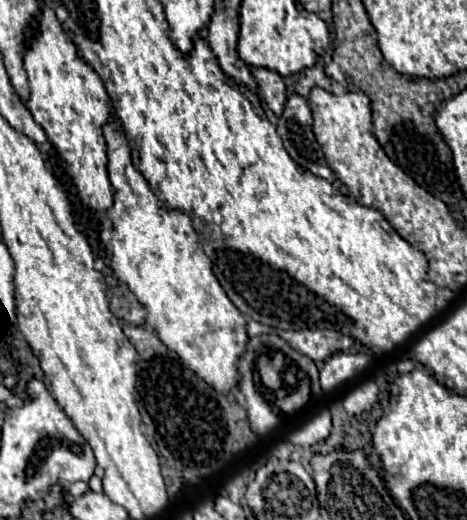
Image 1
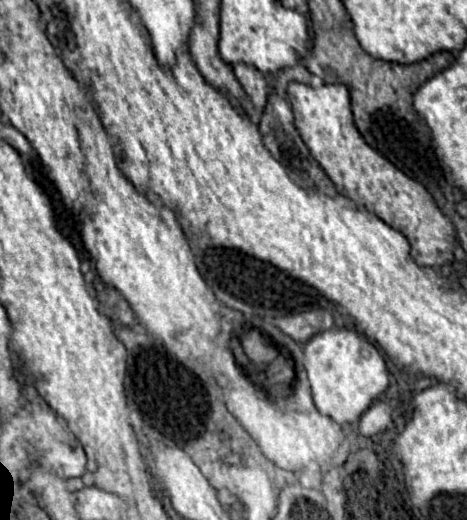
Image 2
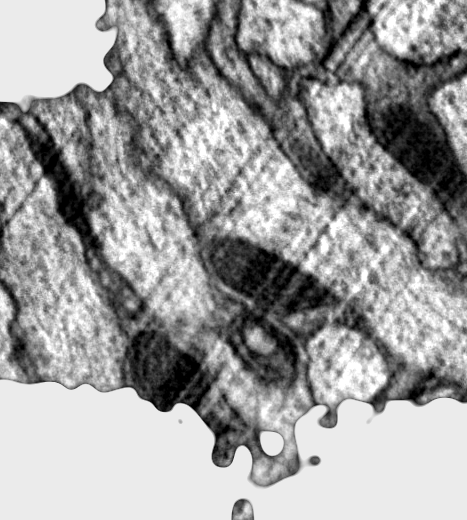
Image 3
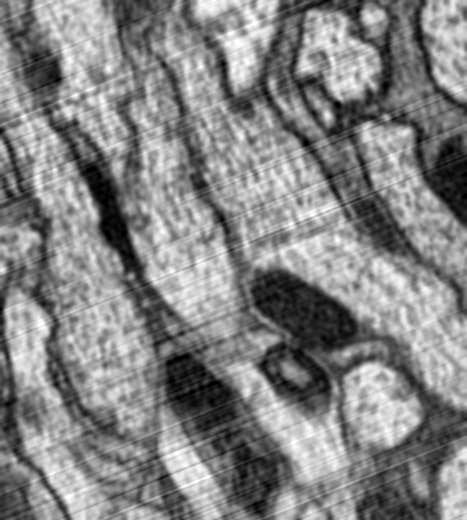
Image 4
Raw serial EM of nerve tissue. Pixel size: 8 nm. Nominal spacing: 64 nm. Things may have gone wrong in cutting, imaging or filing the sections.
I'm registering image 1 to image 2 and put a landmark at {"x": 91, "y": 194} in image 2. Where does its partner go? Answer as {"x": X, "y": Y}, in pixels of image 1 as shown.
{"x": 107, "y": 190}

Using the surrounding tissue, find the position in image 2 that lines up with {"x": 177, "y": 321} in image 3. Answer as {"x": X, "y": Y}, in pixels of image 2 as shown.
{"x": 175, "y": 332}

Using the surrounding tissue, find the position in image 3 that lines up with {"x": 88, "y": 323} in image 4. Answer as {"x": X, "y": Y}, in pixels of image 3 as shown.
{"x": 49, "y": 304}

